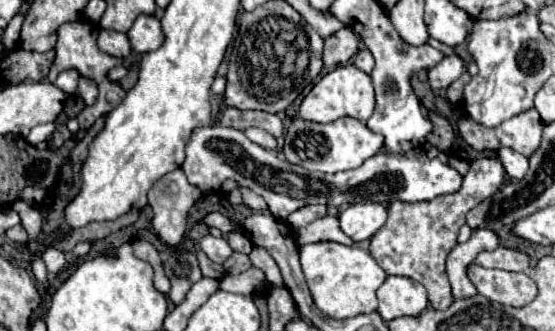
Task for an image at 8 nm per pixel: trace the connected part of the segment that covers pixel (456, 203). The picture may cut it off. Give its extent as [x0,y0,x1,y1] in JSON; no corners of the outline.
[369,155,505,311]

